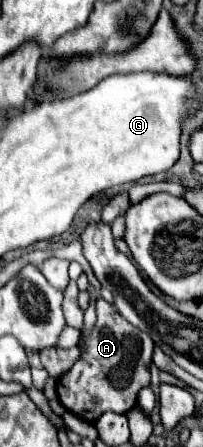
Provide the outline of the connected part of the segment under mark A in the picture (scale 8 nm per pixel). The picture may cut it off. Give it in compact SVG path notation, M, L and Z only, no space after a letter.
M97 297L97 321L91 329L81 329L81 341L83 341L83 355L81 359L65 373L57 379L57 397L59 397L59 403L71 411L73 415L77 415L79 419L87 421L87 423L95 423L97 417L101 417L101 413L107 413L107 411L113 411L113 413L127 413L131 411L137 403L137 395L143 387L149 385L149 365L151 365L151 357L153 357L153 339L135 329L129 321L125 321L117 309L113 305L109 305L103 297Z

